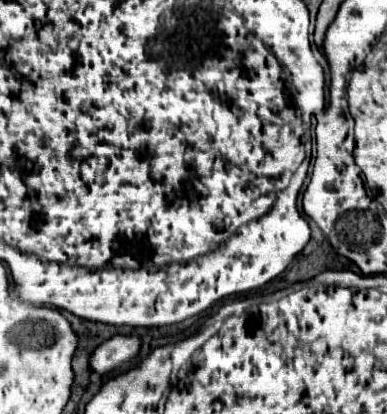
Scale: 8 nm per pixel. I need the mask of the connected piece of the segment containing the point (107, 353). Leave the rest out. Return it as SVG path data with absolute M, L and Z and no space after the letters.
M113 336L93 350L89 356L89 370L95 374L107 374L119 368L123 362L137 356L141 346L139 336Z

